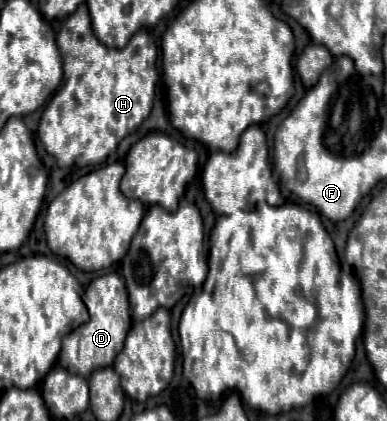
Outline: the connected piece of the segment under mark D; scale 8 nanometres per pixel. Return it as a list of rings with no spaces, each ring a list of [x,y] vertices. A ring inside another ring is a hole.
[[[112,272],[94,278],[90,286],[85,288],[82,300],[90,312],[90,320],[64,336],[58,364],[64,366],[70,374],[88,378],[94,370],[112,366],[116,354],[124,346],[124,338],[130,330],[132,320],[130,320],[128,292],[124,286],[124,278],[120,278],[120,274]]]

